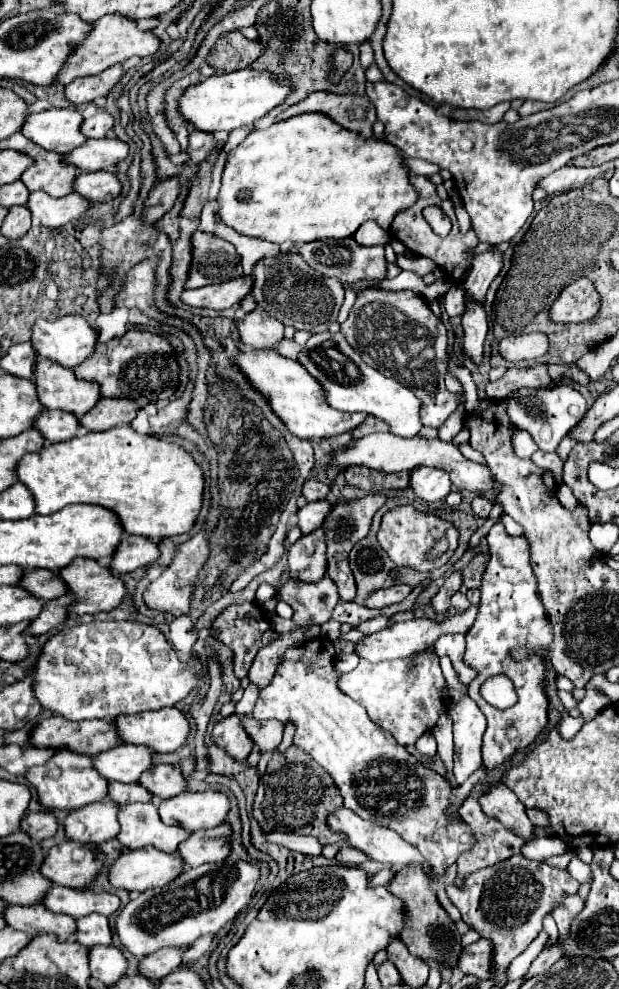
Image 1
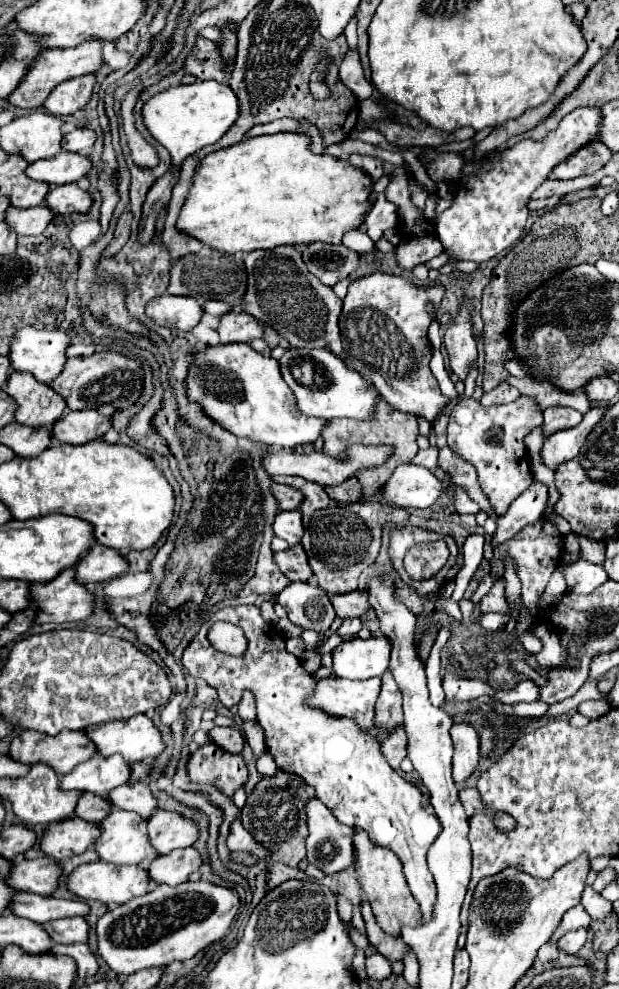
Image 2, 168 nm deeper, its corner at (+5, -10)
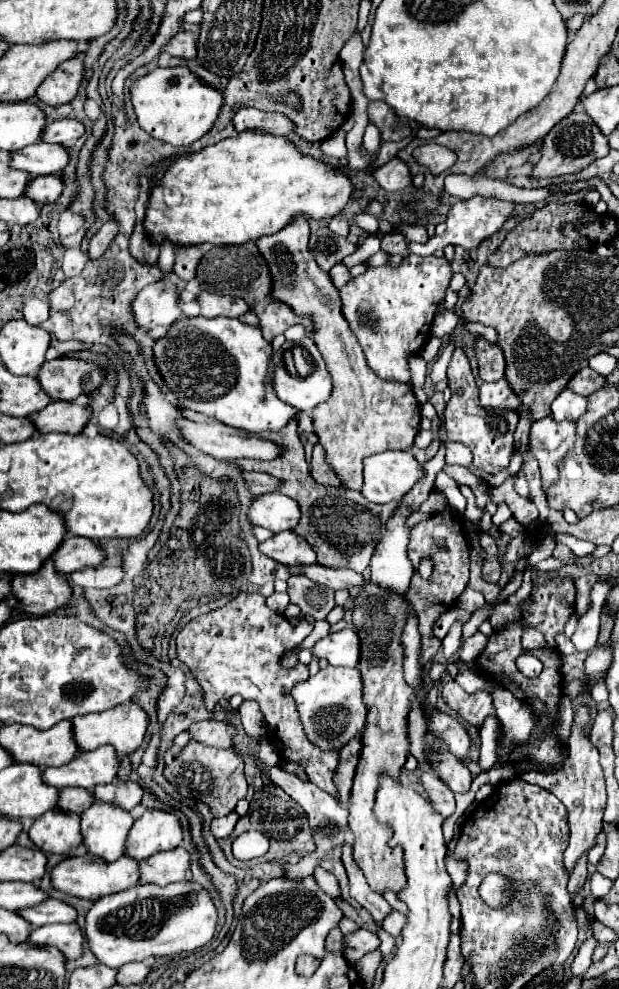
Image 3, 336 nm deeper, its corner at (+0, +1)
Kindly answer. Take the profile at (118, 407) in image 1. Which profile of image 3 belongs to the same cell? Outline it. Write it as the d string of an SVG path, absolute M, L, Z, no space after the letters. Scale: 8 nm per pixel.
M50 401L42 411L28 417L40 433L80 433L90 419L90 411L86 407L66 403L66 401Z

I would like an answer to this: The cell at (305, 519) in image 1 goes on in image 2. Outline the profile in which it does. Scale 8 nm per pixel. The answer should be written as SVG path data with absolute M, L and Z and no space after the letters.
M291 510L291 512L279 512L275 522L273 522L273 532L275 536L287 540L291 546L301 542L303 536L303 526L301 526L301 512Z

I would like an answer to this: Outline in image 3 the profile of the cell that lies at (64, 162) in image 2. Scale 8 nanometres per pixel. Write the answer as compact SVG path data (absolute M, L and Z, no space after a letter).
M44 141L26 145L26 149L18 149L18 153L10 153L10 167L20 169L32 177L60 173L66 167L66 163L68 163L66 147L50 145Z

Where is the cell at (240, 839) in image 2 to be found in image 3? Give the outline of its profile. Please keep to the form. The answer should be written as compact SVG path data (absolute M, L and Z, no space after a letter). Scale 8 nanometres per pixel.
M232 811L228 817L212 819L212 823L210 823L210 831L212 831L214 837L228 837L228 835L232 833L236 821L238 821L238 815Z

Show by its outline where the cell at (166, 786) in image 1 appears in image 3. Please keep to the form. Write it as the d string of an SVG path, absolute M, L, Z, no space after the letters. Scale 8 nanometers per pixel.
M114 781L108 785L98 785L92 791L96 801L112 803L112 805L118 805L120 809L126 809L126 811L130 811L132 807L136 807L140 803L142 793L144 793L142 787L134 781Z

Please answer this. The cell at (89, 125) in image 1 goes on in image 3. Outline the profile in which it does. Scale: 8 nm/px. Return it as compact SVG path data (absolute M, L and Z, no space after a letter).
M60 119L46 125L42 131L42 141L46 143L58 143L64 147L72 147L74 141L84 133L84 125L76 119Z

